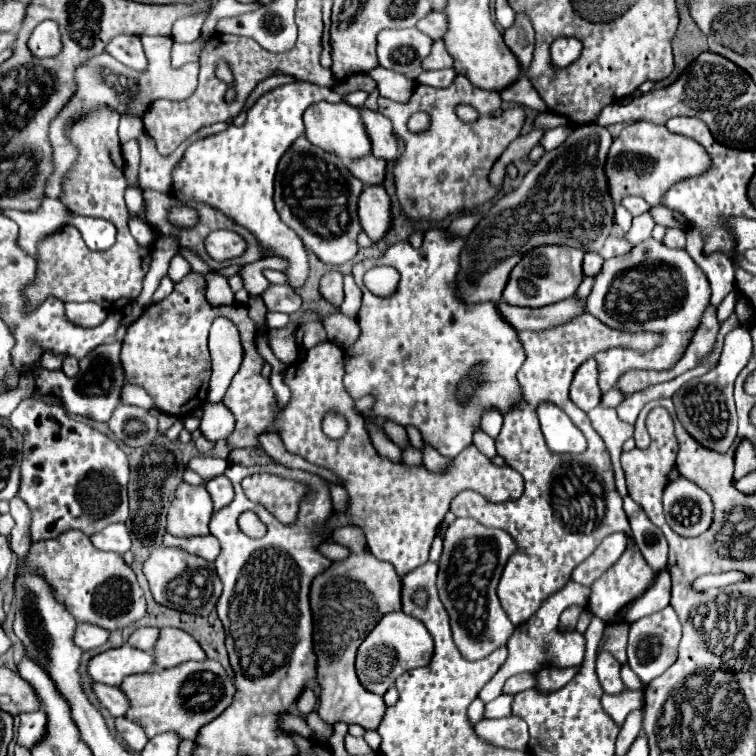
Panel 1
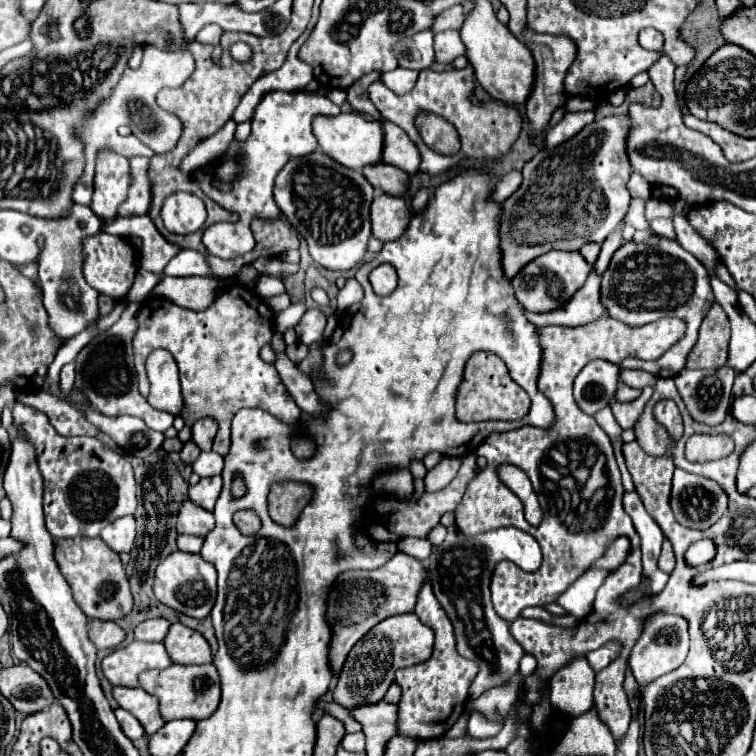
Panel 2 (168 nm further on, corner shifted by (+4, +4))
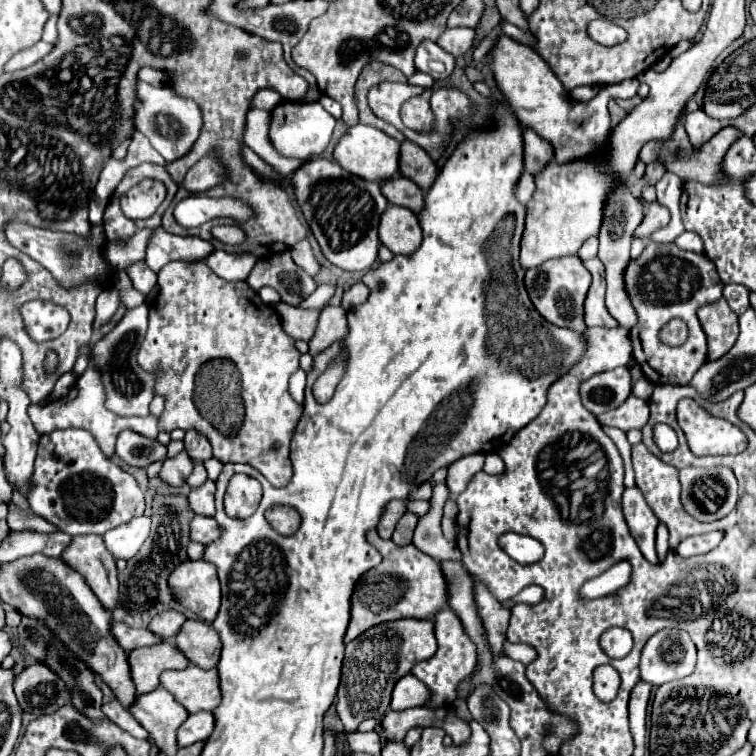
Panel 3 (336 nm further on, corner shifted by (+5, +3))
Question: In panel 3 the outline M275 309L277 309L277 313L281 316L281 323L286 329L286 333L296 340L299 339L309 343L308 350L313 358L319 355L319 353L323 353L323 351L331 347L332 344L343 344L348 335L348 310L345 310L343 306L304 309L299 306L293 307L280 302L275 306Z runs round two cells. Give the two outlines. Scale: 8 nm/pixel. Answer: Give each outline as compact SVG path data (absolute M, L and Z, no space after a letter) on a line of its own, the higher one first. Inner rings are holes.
M280 302L275 309L281 316L281 323L289 336L308 342L315 335L322 308L304 309Z
M343 306L322 308L315 335L308 341L309 353L313 358L323 353L332 344L345 342L348 335L348 310Z

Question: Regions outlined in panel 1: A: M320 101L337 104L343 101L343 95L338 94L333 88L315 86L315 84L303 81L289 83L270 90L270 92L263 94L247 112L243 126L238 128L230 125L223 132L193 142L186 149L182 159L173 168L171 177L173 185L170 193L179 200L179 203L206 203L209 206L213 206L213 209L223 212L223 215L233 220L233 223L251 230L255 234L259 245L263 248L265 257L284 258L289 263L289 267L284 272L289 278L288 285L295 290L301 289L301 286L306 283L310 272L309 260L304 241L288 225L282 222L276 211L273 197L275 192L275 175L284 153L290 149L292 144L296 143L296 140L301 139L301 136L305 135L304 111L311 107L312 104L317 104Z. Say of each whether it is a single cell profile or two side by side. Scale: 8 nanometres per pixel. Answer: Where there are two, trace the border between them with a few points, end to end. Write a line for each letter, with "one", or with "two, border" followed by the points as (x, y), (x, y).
A: one

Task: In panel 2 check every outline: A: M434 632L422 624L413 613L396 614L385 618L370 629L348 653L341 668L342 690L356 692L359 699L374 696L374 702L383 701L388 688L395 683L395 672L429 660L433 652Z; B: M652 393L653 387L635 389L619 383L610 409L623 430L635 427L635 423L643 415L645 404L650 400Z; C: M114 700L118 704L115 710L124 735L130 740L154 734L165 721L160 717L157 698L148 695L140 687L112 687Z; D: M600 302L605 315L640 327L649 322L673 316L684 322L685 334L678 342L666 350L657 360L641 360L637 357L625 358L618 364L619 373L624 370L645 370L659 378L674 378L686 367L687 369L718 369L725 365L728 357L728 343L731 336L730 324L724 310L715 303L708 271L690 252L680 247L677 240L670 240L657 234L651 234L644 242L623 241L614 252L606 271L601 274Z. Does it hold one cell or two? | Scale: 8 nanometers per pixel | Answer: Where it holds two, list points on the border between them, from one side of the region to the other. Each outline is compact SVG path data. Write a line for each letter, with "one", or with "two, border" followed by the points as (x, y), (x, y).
A: one
B: two, border (641, 389), (640, 395), (630, 401), (614, 400)
C: two, border (118, 707), (129, 711), (143, 728), (145, 734)
D: two, border (714, 302), (705, 313), (699, 325), (697, 338), (687, 354), (685, 366)

